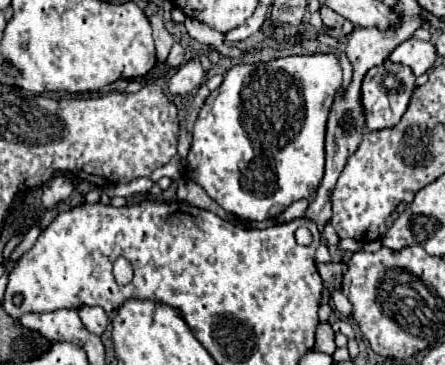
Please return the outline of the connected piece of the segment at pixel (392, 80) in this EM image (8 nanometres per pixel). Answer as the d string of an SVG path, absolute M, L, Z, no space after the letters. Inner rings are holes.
M386 60L384 64L370 68L362 80L362 90L360 90L360 102L364 108L366 128L382 130L382 128L390 128L390 126L398 124L398 120L402 118L402 114L408 108L414 88L416 88L414 74L410 72L410 68L406 68L402 64L394 64L394 62Z

